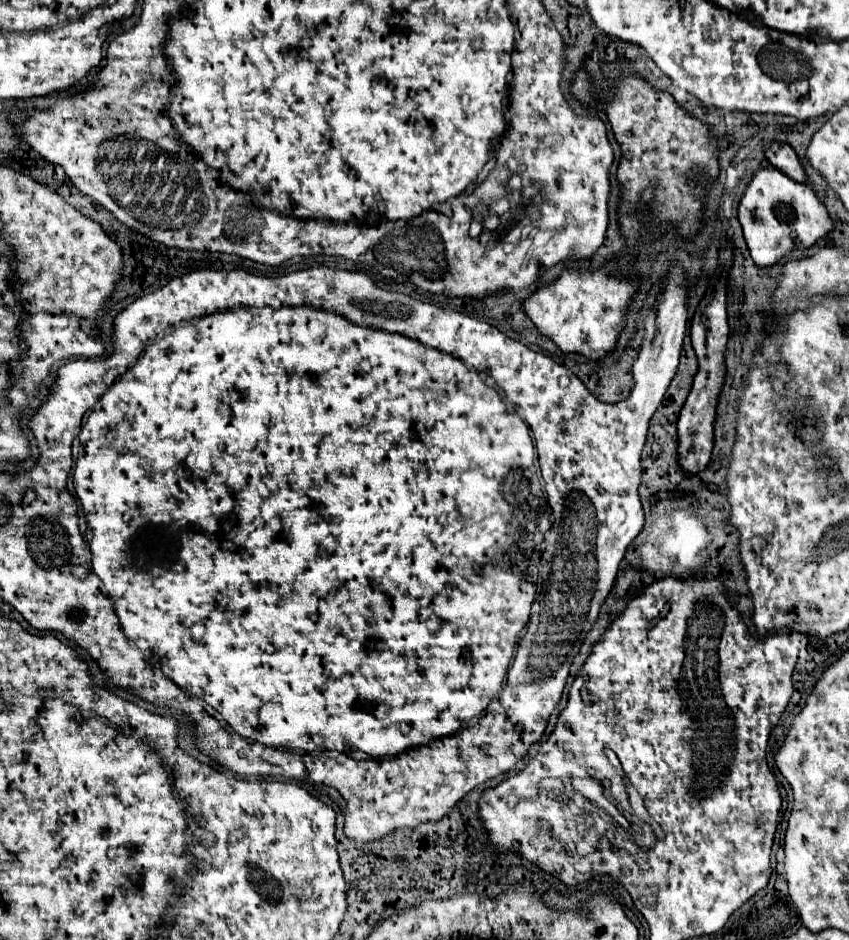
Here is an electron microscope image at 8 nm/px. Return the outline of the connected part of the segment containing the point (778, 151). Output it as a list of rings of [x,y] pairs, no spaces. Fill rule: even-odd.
[[[773,142],[773,144],[765,150],[765,156],[767,156],[767,160],[773,164],[773,168],[781,170],[781,172],[787,174],[791,180],[801,182],[801,184],[807,182],[807,174],[805,174],[805,170],[803,170],[803,164],[801,164],[801,160],[797,158],[795,150],[793,150],[789,144]]]

